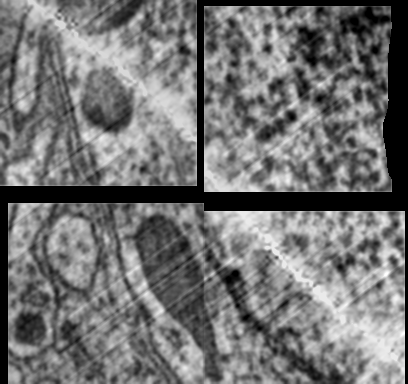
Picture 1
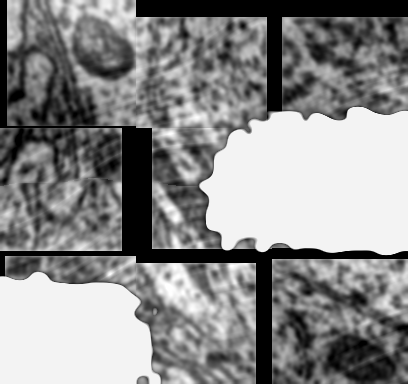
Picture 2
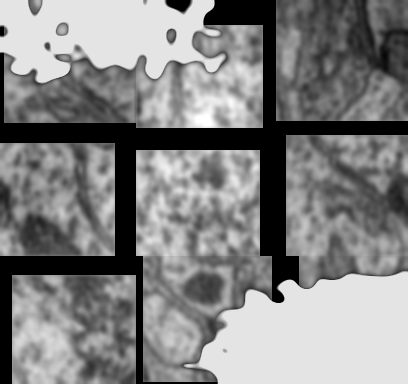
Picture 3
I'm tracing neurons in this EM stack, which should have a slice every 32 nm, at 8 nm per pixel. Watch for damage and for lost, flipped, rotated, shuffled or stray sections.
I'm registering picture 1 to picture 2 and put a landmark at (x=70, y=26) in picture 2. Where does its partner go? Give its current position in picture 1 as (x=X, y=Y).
(x=79, y=83)

